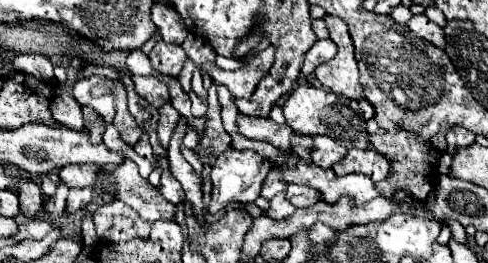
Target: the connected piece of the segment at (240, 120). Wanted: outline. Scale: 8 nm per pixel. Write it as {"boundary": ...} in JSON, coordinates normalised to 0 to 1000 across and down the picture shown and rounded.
{"boundary":[[[506,437],[486,445],[486,498],[490,498],[490,513],[498,513],[506,529],[555,544],[559,559],[568,559],[576,574],[596,567],[592,529],[605,513],[605,498],[588,468],[572,475],[572,468],[555,460],[551,445],[506,445]]]}

